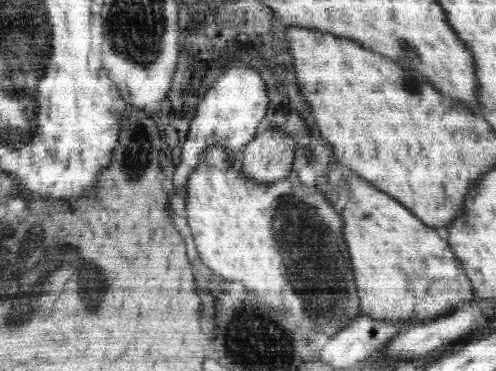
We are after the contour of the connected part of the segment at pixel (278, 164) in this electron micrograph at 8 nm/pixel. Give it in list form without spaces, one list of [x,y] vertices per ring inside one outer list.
[[[265,126],[244,146],[239,166],[245,176],[264,184],[289,178],[296,145],[287,145],[283,134]]]

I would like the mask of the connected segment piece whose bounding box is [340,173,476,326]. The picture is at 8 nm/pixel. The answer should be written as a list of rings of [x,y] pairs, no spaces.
[[[358,174],[346,176],[344,180],[349,191],[340,216],[344,218],[344,238],[352,256],[361,314],[394,324],[396,320],[414,320],[409,322],[413,326],[418,325],[418,322],[428,322],[432,318],[446,316],[456,311],[460,304],[476,299],[463,264],[456,258],[449,241],[442,239],[436,228],[426,226],[393,196],[382,192]]]

